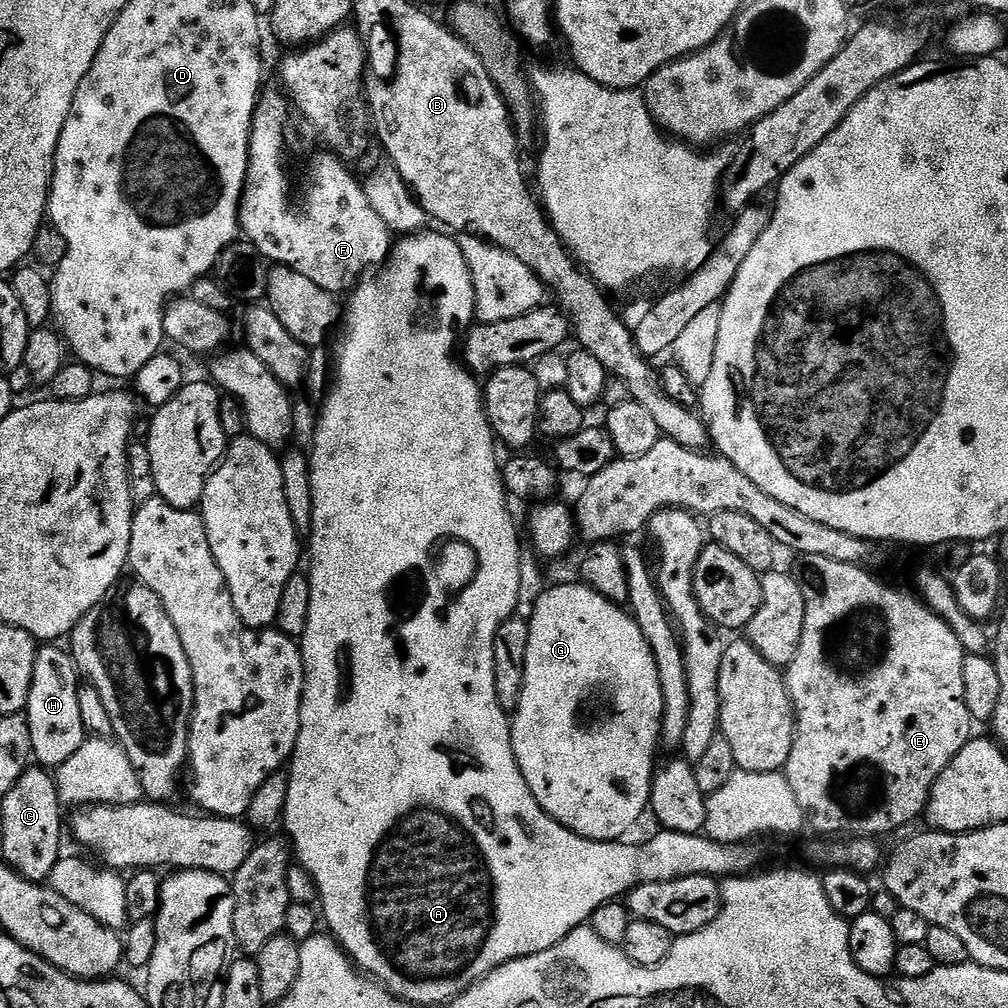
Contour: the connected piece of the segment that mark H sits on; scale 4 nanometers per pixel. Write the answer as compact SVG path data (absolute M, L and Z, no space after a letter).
M44 646L36 653L34 678L28 695L26 715L32 738L32 755L43 767L55 770L83 746L86 739L78 694L82 687L75 660L60 646Z

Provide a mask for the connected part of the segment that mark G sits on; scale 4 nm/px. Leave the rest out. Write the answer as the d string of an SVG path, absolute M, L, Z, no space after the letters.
M583 582L576 584L560 584L557 588L545 587L544 592L534 606L531 619L528 620L530 642L526 646L524 659L524 689L522 698L518 702L512 721L512 745L514 758L520 767L522 778L526 778L526 786L538 798L542 810L552 816L564 828L578 834L587 840L602 840L616 842L624 836L640 820L643 812L647 813L652 798L652 778L656 774L658 759L656 760L656 747L662 744L664 730L664 699L660 685L660 671L654 662L652 643L642 634L640 624L627 607L607 600Z

